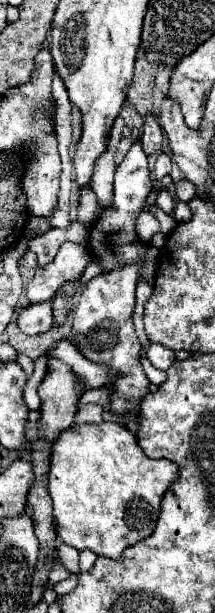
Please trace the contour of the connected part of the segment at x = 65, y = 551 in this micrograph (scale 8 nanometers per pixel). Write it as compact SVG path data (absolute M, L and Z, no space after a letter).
M62 544L60 550L58 550L58 558L64 562L64 566L72 572L72 574L78 574L80 568L78 568L78 550Z

